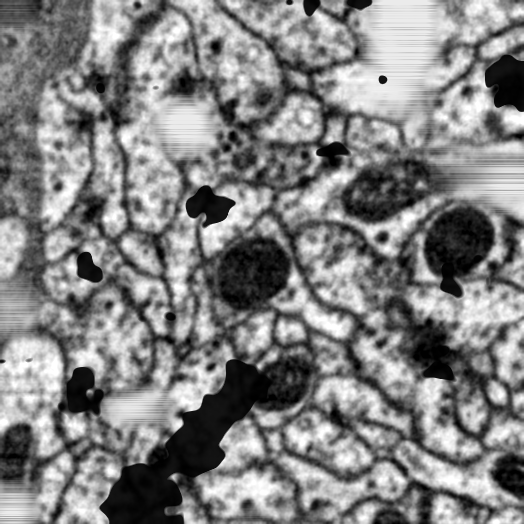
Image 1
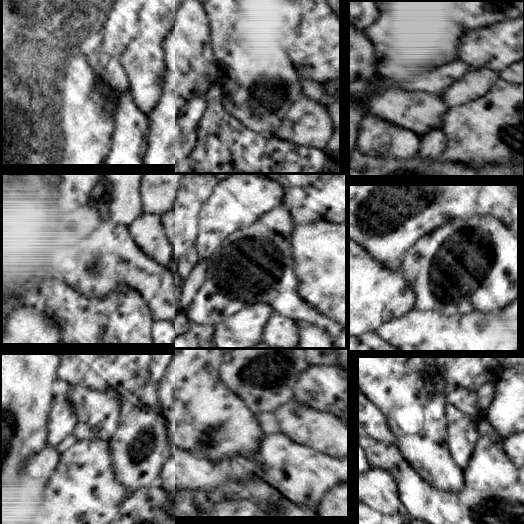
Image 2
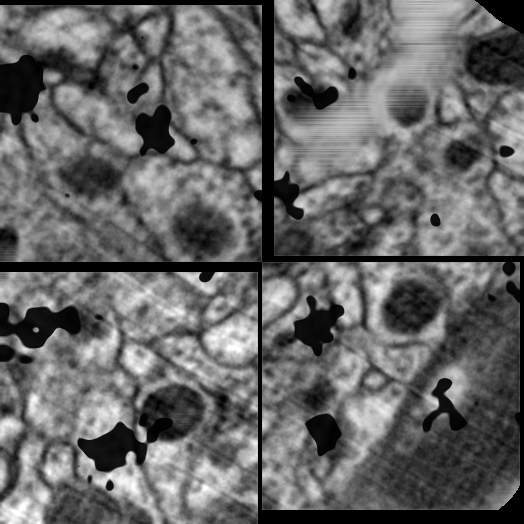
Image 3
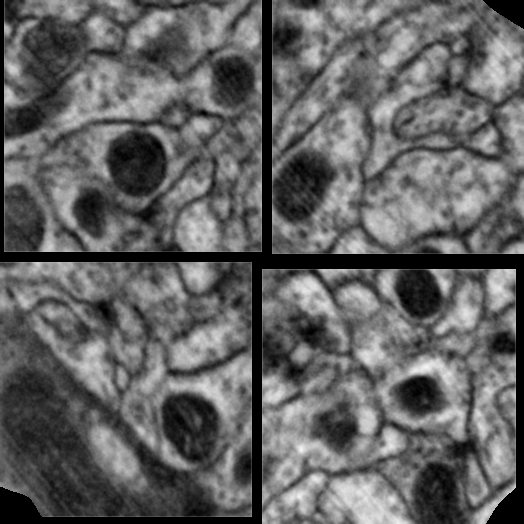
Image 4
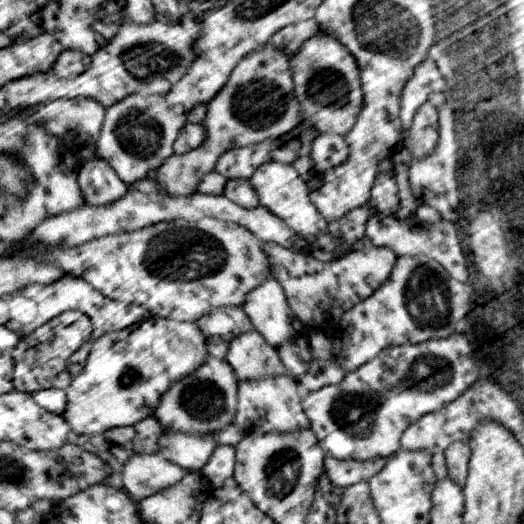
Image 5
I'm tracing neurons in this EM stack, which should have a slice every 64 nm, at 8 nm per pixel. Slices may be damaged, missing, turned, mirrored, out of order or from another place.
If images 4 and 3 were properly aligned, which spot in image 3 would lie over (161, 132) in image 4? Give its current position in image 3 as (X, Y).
(141, 394)

